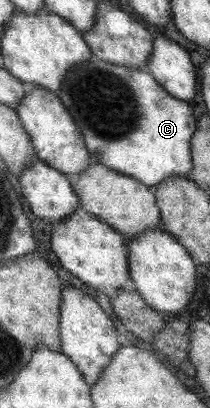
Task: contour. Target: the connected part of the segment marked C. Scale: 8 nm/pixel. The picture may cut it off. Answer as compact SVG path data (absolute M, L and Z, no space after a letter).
M92 56L90 60L72 66L64 74L58 95L64 99L64 107L76 115L79 130L84 131L83 141L88 143L87 151L92 151L91 163L100 163L121 175L132 177L151 190L168 177L190 177L190 145L194 135L192 113L184 100L178 101L168 94L145 69L111 64Z

